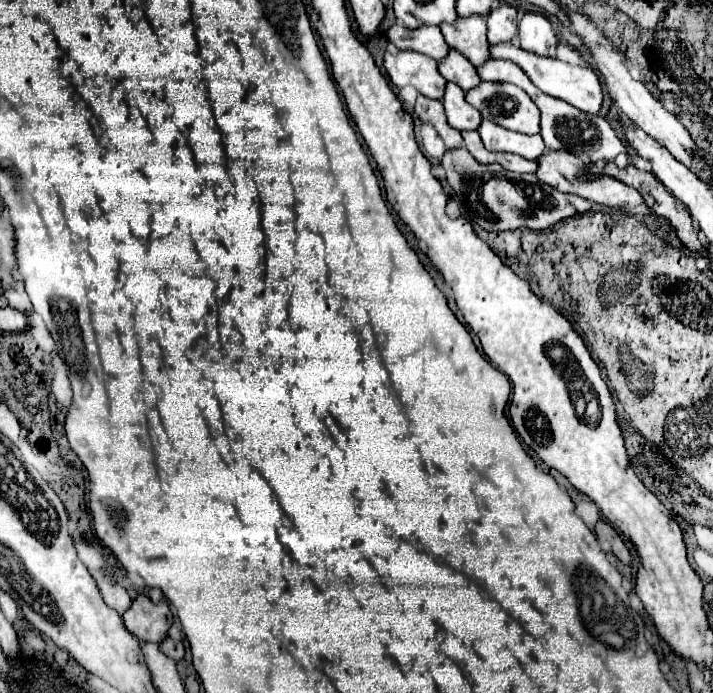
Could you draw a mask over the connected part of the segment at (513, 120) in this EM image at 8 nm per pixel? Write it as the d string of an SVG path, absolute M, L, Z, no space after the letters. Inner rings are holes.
M486 83L466 93L466 101L476 107L484 119L518 133L540 133L540 111L530 97L510 83Z

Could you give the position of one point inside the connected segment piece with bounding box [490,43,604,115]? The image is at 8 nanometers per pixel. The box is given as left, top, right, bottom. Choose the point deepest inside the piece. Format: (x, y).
(580, 86)

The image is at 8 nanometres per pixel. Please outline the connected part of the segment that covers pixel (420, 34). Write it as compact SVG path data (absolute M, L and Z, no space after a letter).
M392 25L386 31L386 35L388 35L388 41L394 43L400 51L416 51L436 61L442 61L450 49L438 27L406 29L402 25Z

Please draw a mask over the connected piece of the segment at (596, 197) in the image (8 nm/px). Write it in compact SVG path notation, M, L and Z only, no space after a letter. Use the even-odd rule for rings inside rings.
M546 151L540 159L538 159L538 171L536 177L548 185L552 185L554 189L560 189L562 193L572 193L572 195L580 195L588 201L606 205L606 207L614 207L614 209L644 209L644 197L640 197L640 193L628 185L624 185L622 181L616 181L614 177L608 175L588 175L586 165L572 153L560 153L560 151Z

